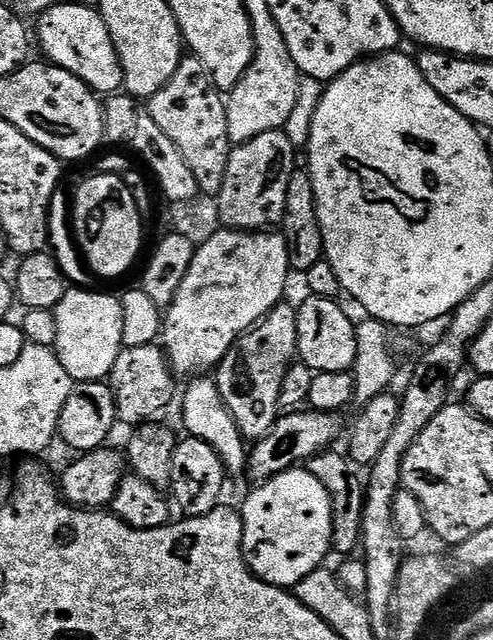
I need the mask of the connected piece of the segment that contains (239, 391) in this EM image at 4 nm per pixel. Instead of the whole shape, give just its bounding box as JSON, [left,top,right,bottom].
[214,300,297,440]

